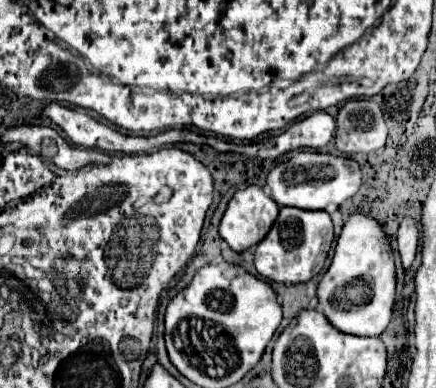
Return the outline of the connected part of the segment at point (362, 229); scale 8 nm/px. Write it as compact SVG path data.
M355 213L343 225L333 261L317 285L319 309L337 331L357 337L379 337L393 315L395 301L395 263L387 235L381 225Z

